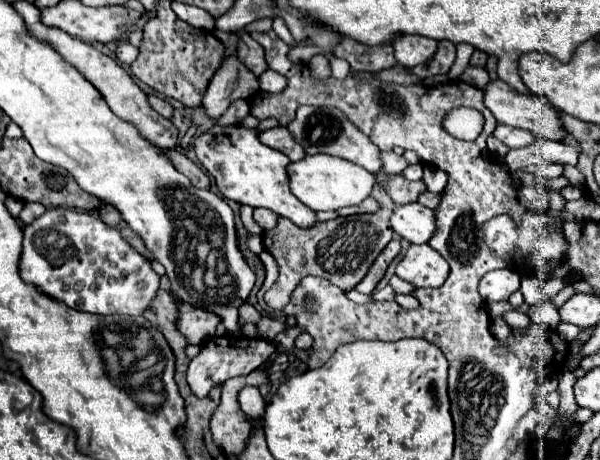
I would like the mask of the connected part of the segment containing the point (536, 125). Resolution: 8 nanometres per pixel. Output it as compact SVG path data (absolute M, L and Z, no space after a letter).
M503 80L489 82L483 92L485 92L485 106L493 112L497 122L529 130L537 138L543 138L543 140L565 140L567 138L567 130L565 130L563 122L559 122L559 112L543 96L537 96L531 92L521 94L515 88L507 86Z

